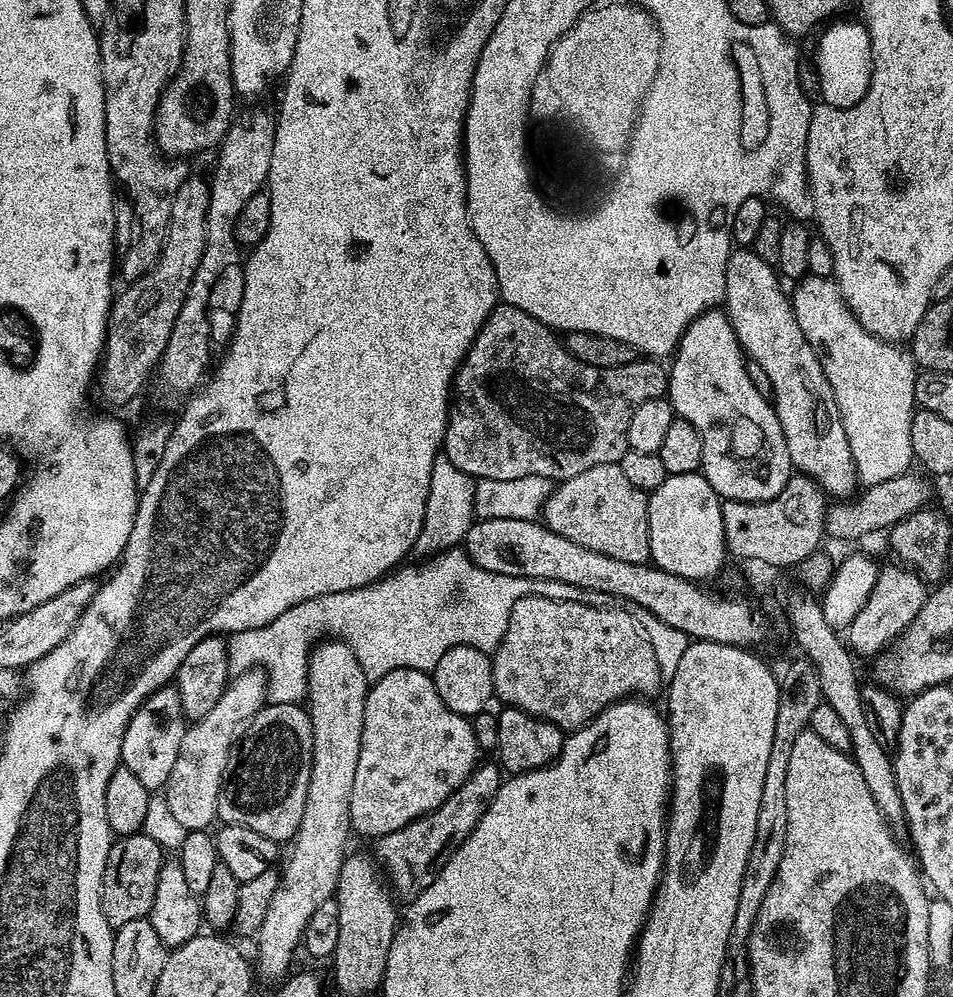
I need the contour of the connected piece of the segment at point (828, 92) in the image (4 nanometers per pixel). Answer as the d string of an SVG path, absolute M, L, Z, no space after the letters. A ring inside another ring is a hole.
M861 22L831 23L820 38L814 63L819 74L821 101L835 109L849 109L868 93L875 60L868 28Z

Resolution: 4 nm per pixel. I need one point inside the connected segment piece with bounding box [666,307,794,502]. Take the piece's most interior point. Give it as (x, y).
(744, 456)

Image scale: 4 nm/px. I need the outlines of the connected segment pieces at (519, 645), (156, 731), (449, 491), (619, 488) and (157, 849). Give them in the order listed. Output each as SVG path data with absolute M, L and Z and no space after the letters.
M527 596L518 602L514 602L514 610L510 610L510 626L506 626L506 634L502 642L491 653L492 658L492 690L495 699L501 705L510 708L520 708L528 712L531 716L537 716L539 720L548 720L552 724L557 724L562 730L575 730L589 724L599 712L609 708L611 704L618 700L629 698L652 698L656 692L656 687L662 684L659 674L658 661L654 656L654 649L647 640L642 626L635 620L631 611L623 612L620 608L608 608L598 604L579 604L578 602L558 602L554 598L545 596Z
M165 686L152 696L147 696L126 726L126 734L122 738L122 750L120 751L123 767L128 768L130 774L135 774L138 777L138 782L142 782L142 786L146 786L150 790L163 789L170 778L170 770L174 770L174 758L178 758L178 746L184 737L185 727L184 711L175 687Z
M436 456L434 470L431 471L430 494L427 495L426 514L423 515L423 528L415 539L413 551L427 558L437 552L457 547L474 523L475 479L458 470L448 456Z
M619 464L590 466L574 478L559 481L553 487L542 513L543 523L554 534L586 546L586 550L598 550L598 554L610 554L622 562L647 564L650 560L650 530L648 529L649 493L638 490L622 474Z
M143 830L132 836L113 839L112 849L106 858L106 870L102 878L102 914L106 914L106 922L113 930L126 926L126 922L143 920L152 911L154 890L158 886L158 874L166 859L165 849L154 838L150 838Z

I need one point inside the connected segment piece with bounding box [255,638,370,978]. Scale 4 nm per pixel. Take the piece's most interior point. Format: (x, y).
(337, 687)

